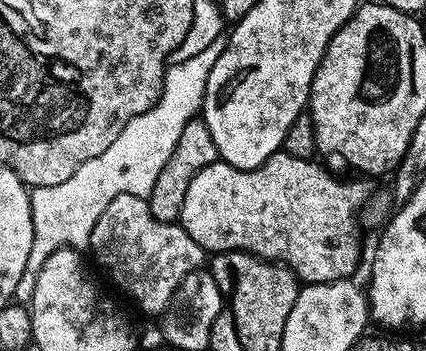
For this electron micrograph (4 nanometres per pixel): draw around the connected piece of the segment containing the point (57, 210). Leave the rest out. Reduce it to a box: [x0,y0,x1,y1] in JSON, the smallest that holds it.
[26,37,225,276]

